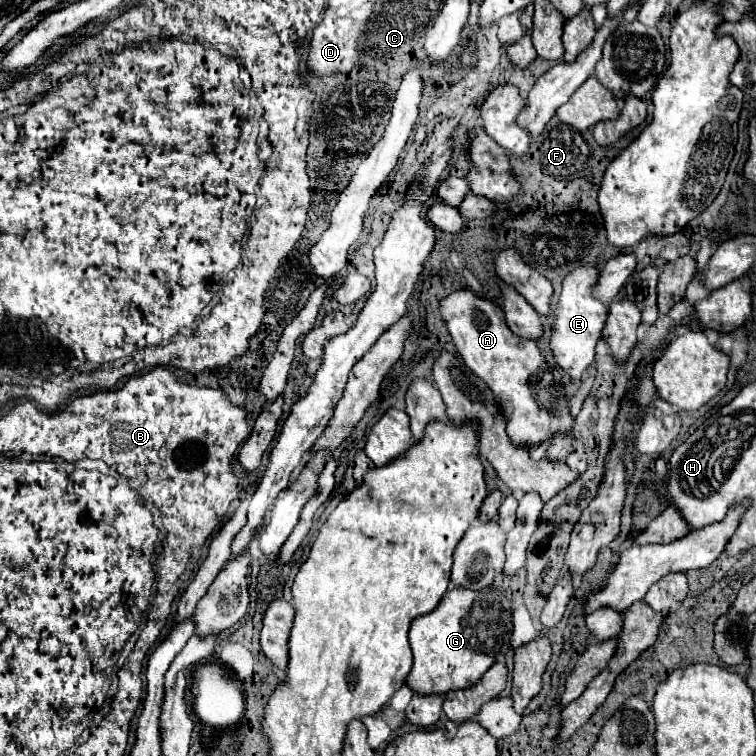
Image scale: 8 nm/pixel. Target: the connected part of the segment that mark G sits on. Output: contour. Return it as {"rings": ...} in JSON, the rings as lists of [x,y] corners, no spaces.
{"rings":[[[452,587],[440,601],[434,613],[422,615],[414,619],[410,627],[410,647],[414,651],[414,665],[406,677],[406,685],[416,693],[448,693],[454,689],[466,689],[496,663],[498,655],[506,655],[510,651],[510,637],[512,637],[512,609],[504,609],[502,603],[492,603],[490,597],[494,595],[494,587],[486,591],[470,591],[466,587]]]}

